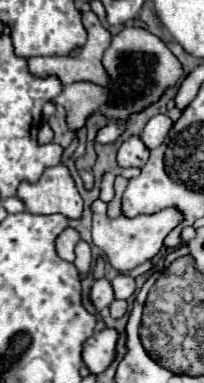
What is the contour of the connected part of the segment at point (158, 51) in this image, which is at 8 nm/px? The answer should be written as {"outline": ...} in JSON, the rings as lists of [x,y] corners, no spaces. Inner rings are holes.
{"outline":[[[124,27],[118,35],[112,37],[110,47],[104,51],[102,65],[112,75],[110,87],[104,89],[100,85],[80,81],[80,83],[72,83],[64,87],[62,95],[58,95],[54,101],[55,104],[66,107],[68,125],[72,129],[80,129],[84,121],[88,119],[88,115],[96,111],[102,111],[104,115],[108,115],[114,123],[104,127],[98,133],[96,141],[100,143],[112,143],[117,140],[118,135],[122,133],[120,121],[124,121],[130,113],[140,111],[152,105],[154,101],[158,101],[164,89],[172,87],[182,77],[182,67],[178,59],[168,51],[168,47],[156,35],[148,33],[146,29],[136,29],[136,27]]]}

